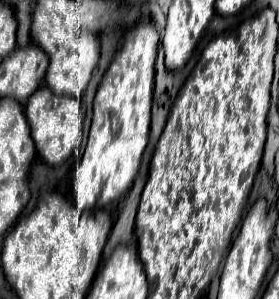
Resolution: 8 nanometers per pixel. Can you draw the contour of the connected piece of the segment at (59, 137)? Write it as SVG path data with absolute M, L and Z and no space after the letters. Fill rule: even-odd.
M41 87L27 99L25 105L25 115L31 127L31 137L35 141L35 147L39 155L49 163L49 165L61 165L65 163L75 147L81 145L81 105L77 99L71 99L71 95L53 95L49 87Z

